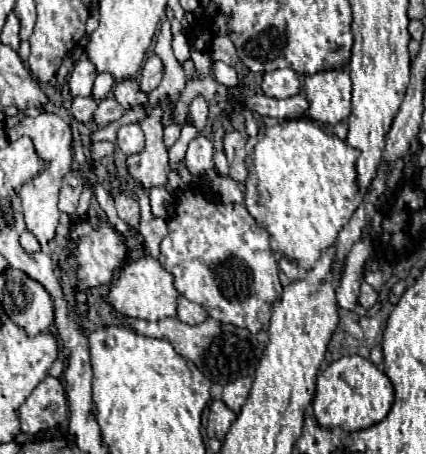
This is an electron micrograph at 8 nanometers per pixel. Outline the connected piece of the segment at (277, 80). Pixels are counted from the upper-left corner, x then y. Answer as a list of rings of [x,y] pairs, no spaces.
[[[276,69],[264,75],[262,79],[262,91],[268,97],[276,97],[276,99],[286,99],[292,95],[300,93],[300,79],[296,75],[296,71],[292,69]]]

